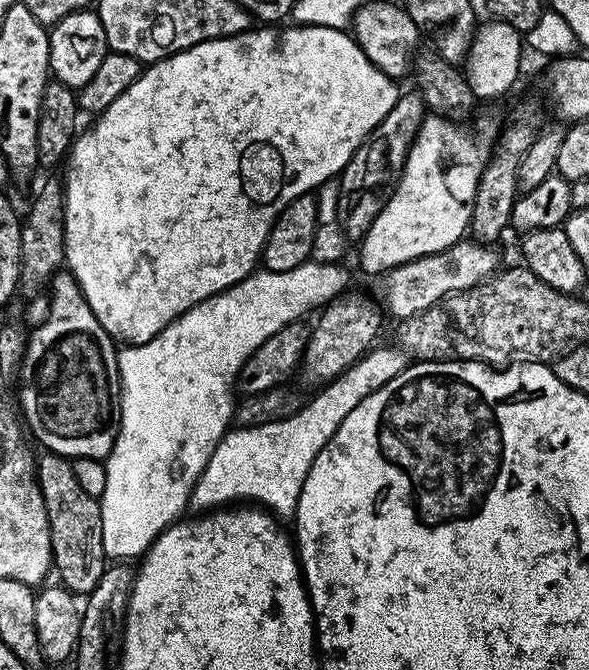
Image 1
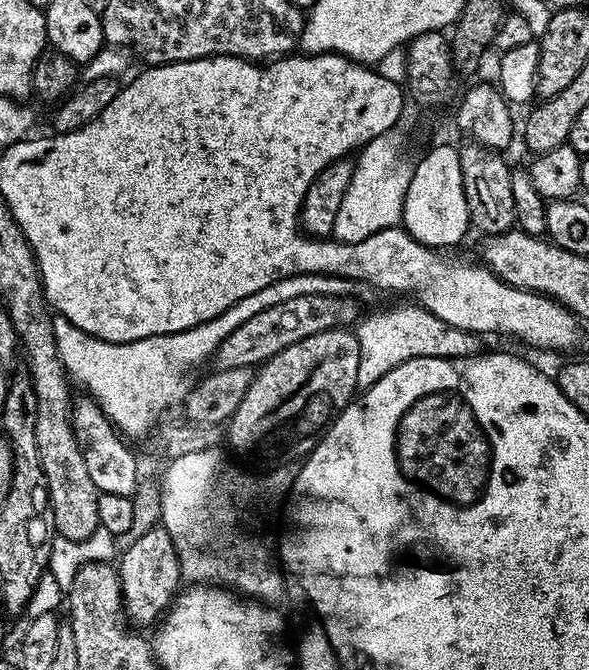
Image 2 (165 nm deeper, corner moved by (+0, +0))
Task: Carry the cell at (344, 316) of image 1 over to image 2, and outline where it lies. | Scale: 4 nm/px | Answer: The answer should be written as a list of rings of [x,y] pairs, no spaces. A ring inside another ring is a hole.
[[[331,328],[322,334],[302,338],[302,342],[294,342],[294,346],[286,346],[286,350],[274,354],[274,358],[255,369],[246,398],[242,398],[238,410],[234,410],[232,419],[226,425],[227,447],[232,447],[242,459],[261,464],[264,470],[288,466],[307,457],[316,447],[317,437],[357,395],[359,361],[360,339],[355,331],[348,328]]]

